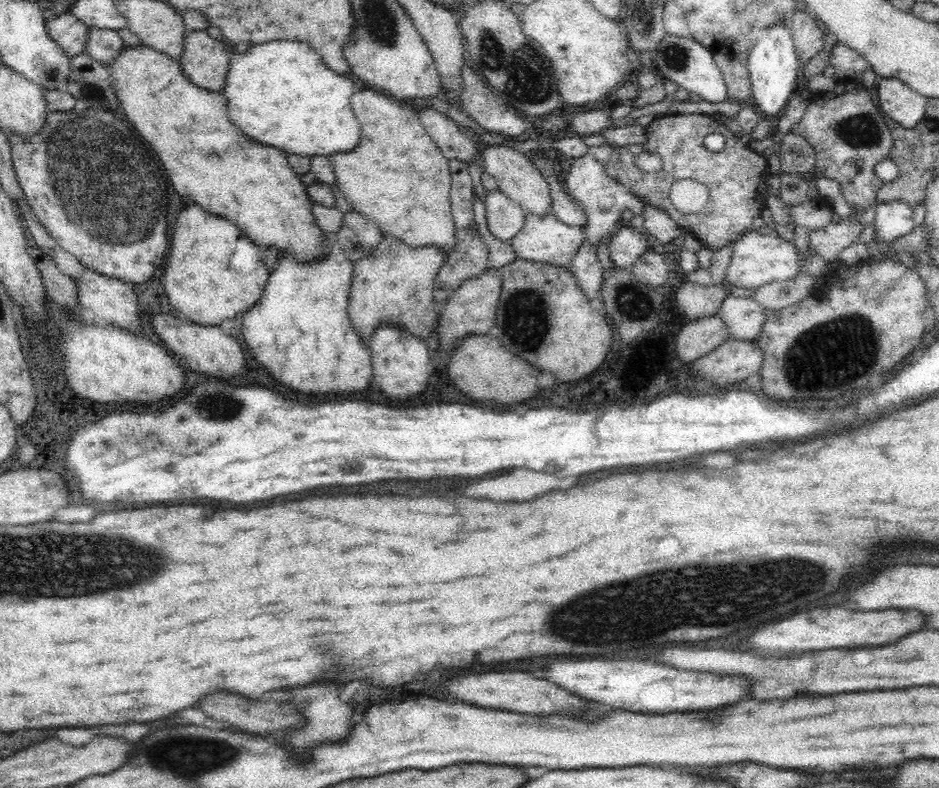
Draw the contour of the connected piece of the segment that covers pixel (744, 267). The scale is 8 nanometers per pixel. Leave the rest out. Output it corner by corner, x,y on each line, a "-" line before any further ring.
776,225
764,226
755,232
746,232
739,239
730,244
733,250
732,260
726,271
729,286
744,289
755,289
763,284
785,281
799,275
803,254
793,241
784,240
776,233

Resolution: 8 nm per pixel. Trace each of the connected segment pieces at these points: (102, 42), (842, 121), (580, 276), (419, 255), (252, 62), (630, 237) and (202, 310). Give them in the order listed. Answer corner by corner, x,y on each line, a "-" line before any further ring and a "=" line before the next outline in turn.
88,27
84,52
88,53
94,60
105,64
112,62
112,58
116,58
124,46
117,31
=
857,84
849,86
844,94
820,94
820,98
810,102
804,116
790,126
790,133
804,137
814,149
814,180
824,176
838,181
842,196
859,214
877,202
876,190
883,184
874,173
874,166
886,159
892,146
892,135
885,119
881,110
876,108
876,102
872,102
872,94
862,84
=
585,238
580,242
580,248
573,255
568,270
572,272
578,286
588,298
598,296
604,269
596,257
595,247
591,242
=
383,234
380,244
364,258
355,261
353,277
351,280
350,296
348,299
348,314
355,331
368,343
372,330
380,322
391,322
404,330
419,336
426,341
434,332
436,322
439,321
437,303
432,296
436,287
436,277
440,267
446,262
448,253
438,246
411,247
398,241
393,236
=
261,42
242,49
232,49
225,85
221,92
226,97
230,120
250,138
285,153
307,157
316,154
328,156
334,152
348,152
360,140
361,128
350,106
350,96
359,90
359,87
352,77
346,73
336,73
324,66
320,54
316,54
307,42
=
628,223
612,234
609,239
609,257
620,268
628,268
633,262
648,250
645,234
636,230
=
194,204
186,206
178,214
166,264
160,267
156,278
162,280
164,292
168,296
166,300
174,312
202,326
216,326
226,318
241,317
247,309
252,308
260,300
268,277
269,272
260,258
260,248
244,231

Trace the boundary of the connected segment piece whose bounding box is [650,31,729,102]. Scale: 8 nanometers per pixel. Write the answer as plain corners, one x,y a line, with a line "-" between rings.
667,31
664,32
664,36
658,42
656,48
650,53
652,54
654,69
662,78
670,80
676,83
678,87
690,92
696,92
708,102
722,102
722,100
729,98
723,75
716,66
712,53
704,48
700,42
694,38
687,39
668,34

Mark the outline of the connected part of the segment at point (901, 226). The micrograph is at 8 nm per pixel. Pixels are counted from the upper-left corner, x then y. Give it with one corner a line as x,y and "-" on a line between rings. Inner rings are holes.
903,200
877,203
875,209
875,234
881,242
900,238
915,228
912,207

